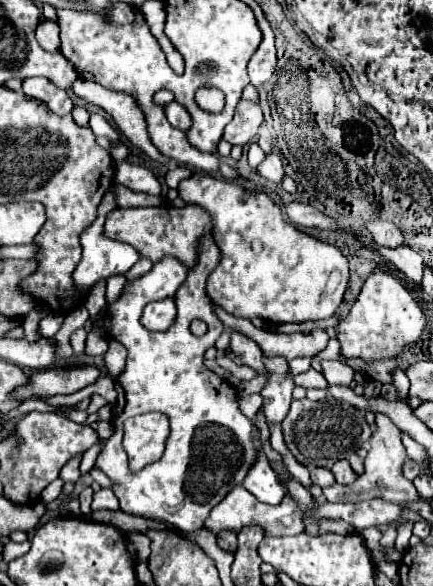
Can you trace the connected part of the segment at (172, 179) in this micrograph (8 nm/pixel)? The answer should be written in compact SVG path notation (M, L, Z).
M174 166L174 168L168 170L168 174L166 174L166 184L168 184L170 188L178 188L178 184L180 184L182 180L186 180L188 176L192 176L192 170L190 170L190 168L186 168L186 166Z

